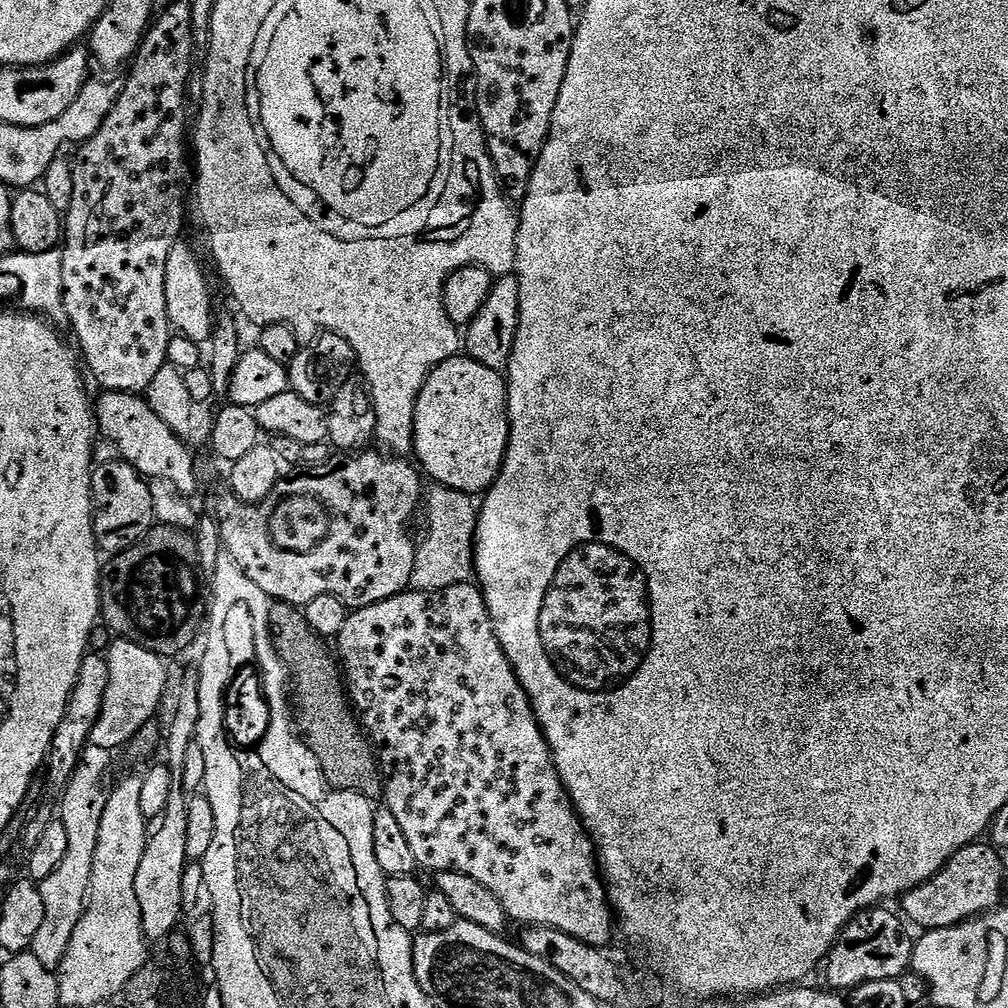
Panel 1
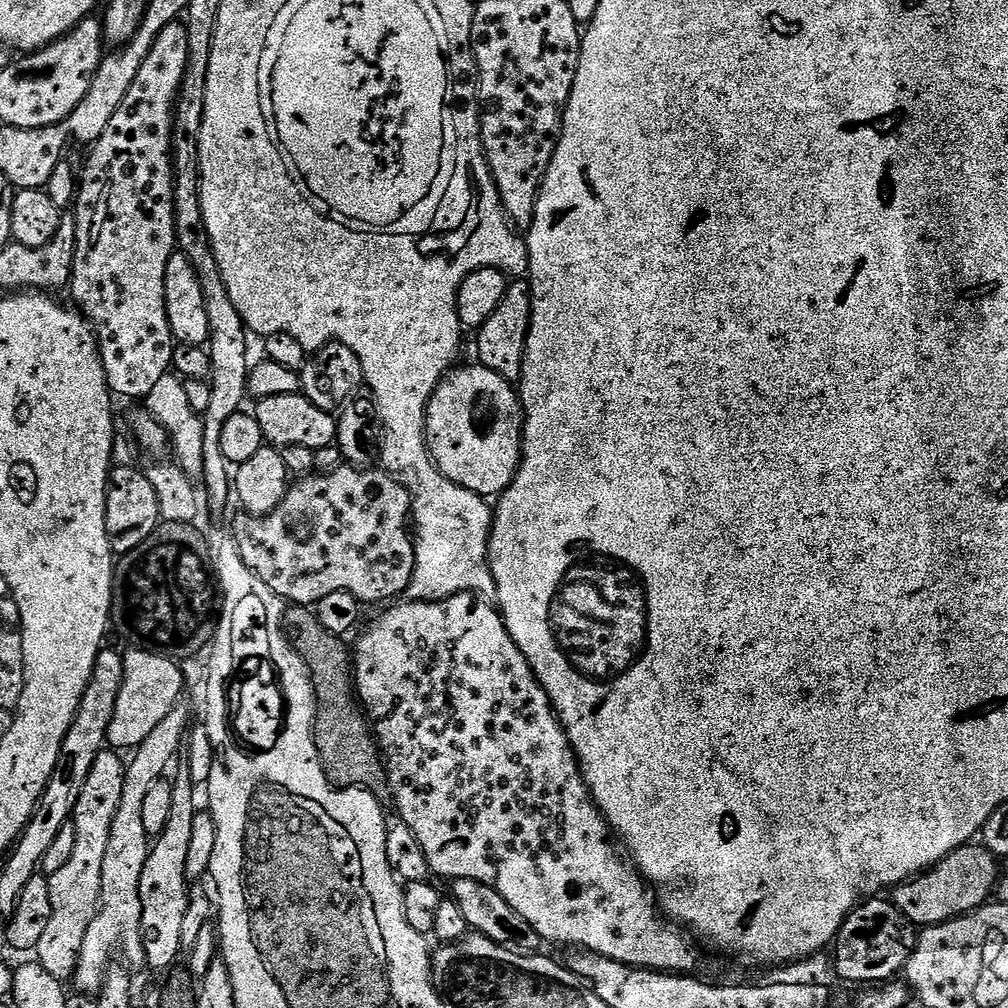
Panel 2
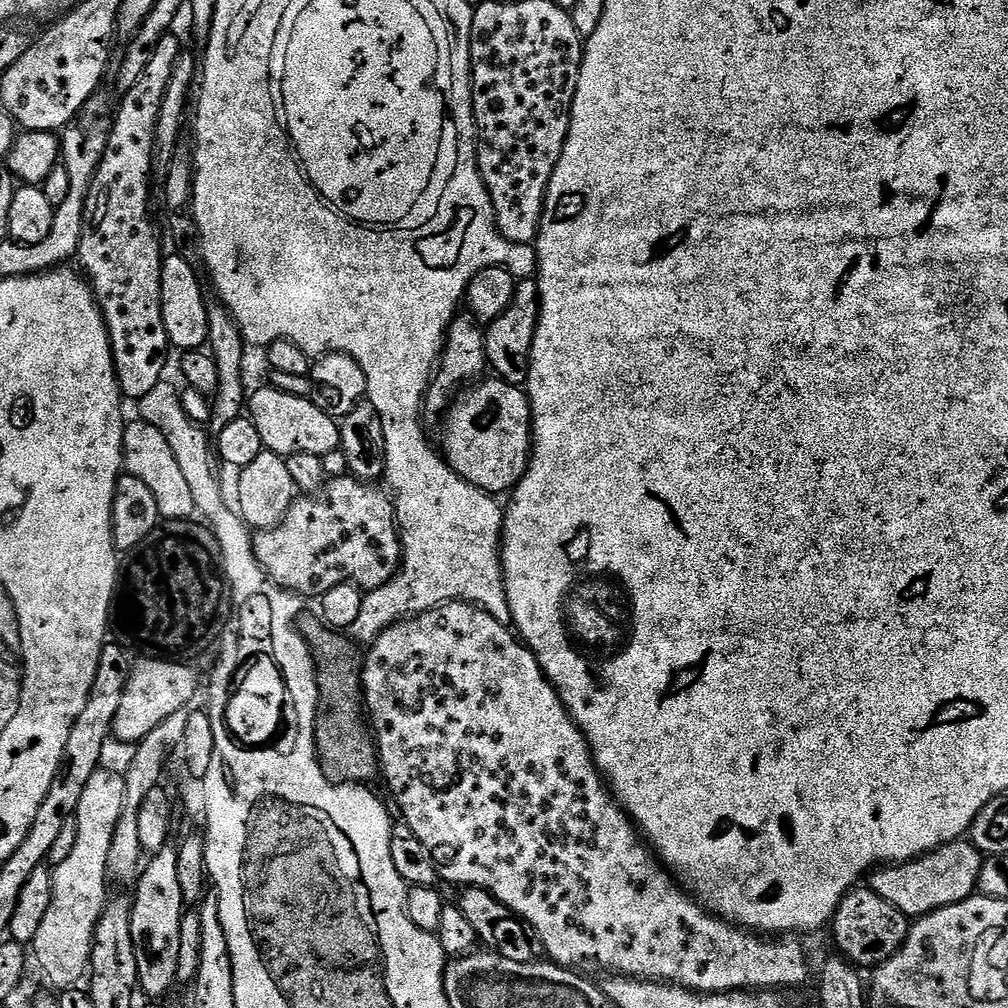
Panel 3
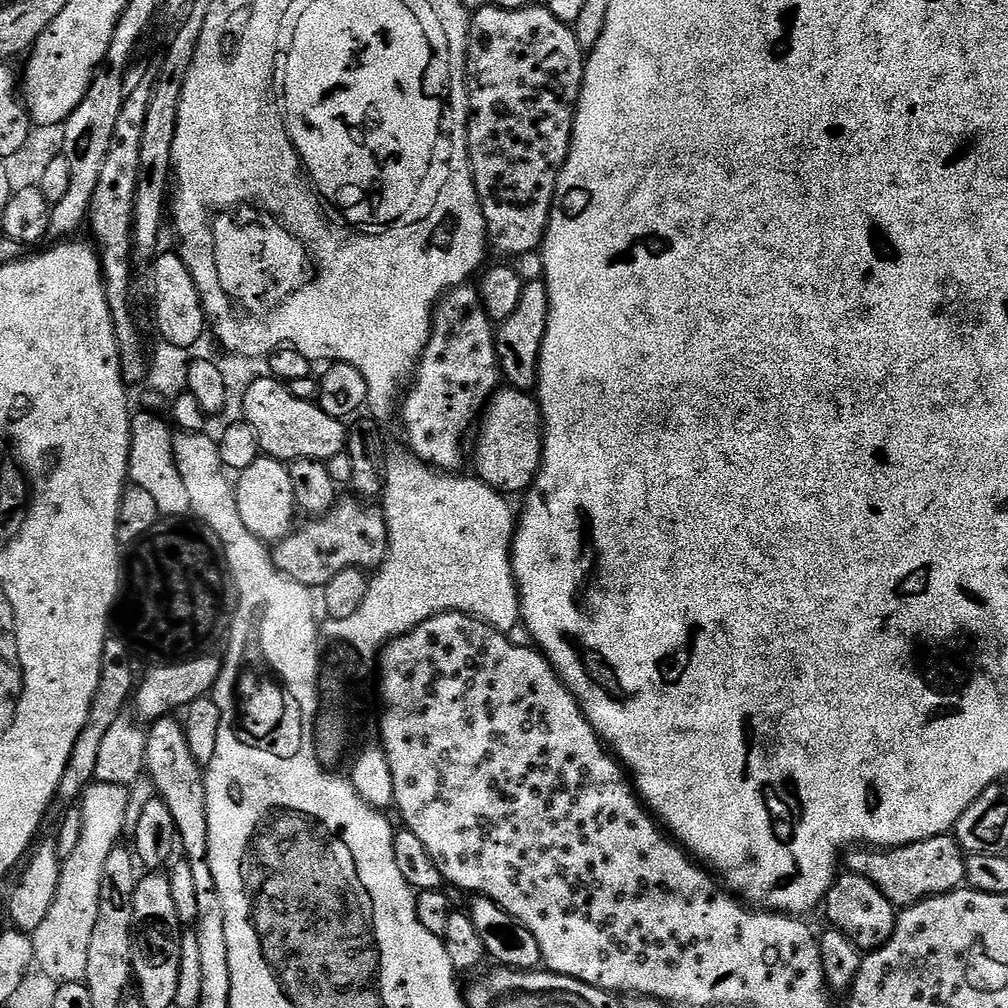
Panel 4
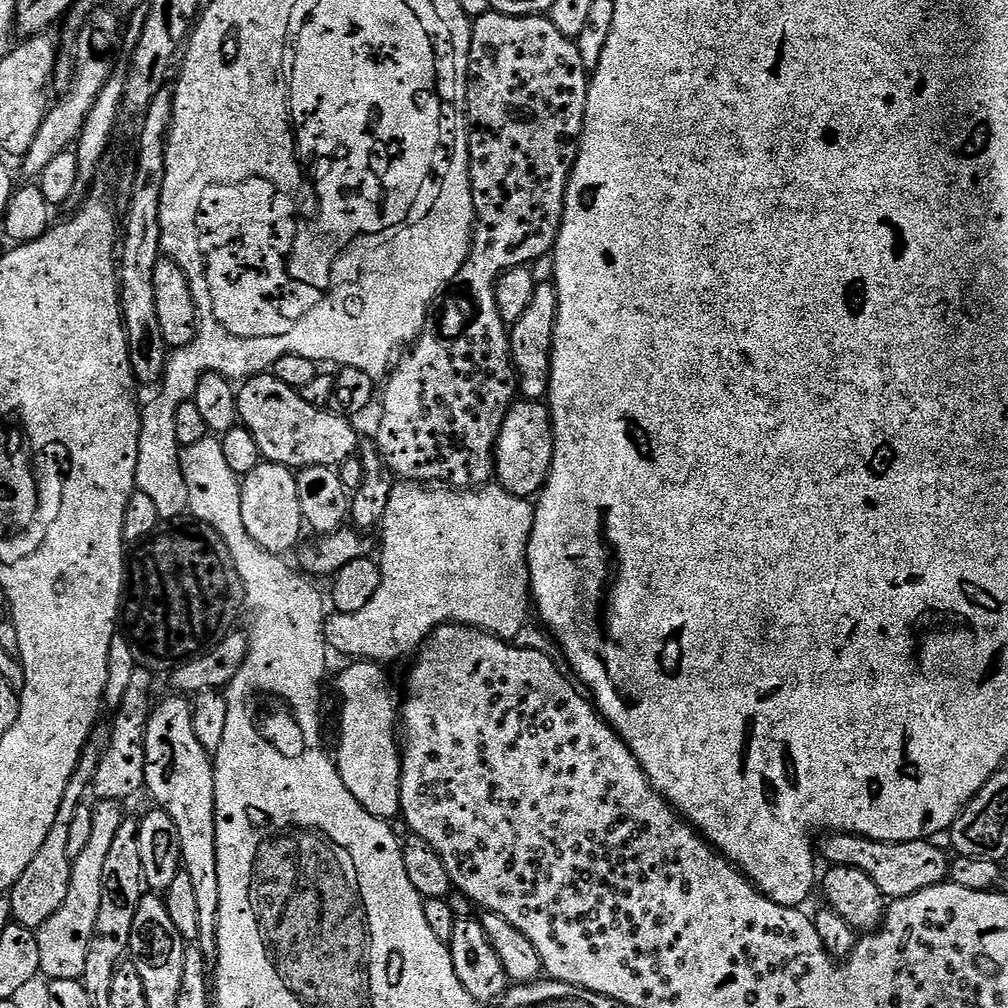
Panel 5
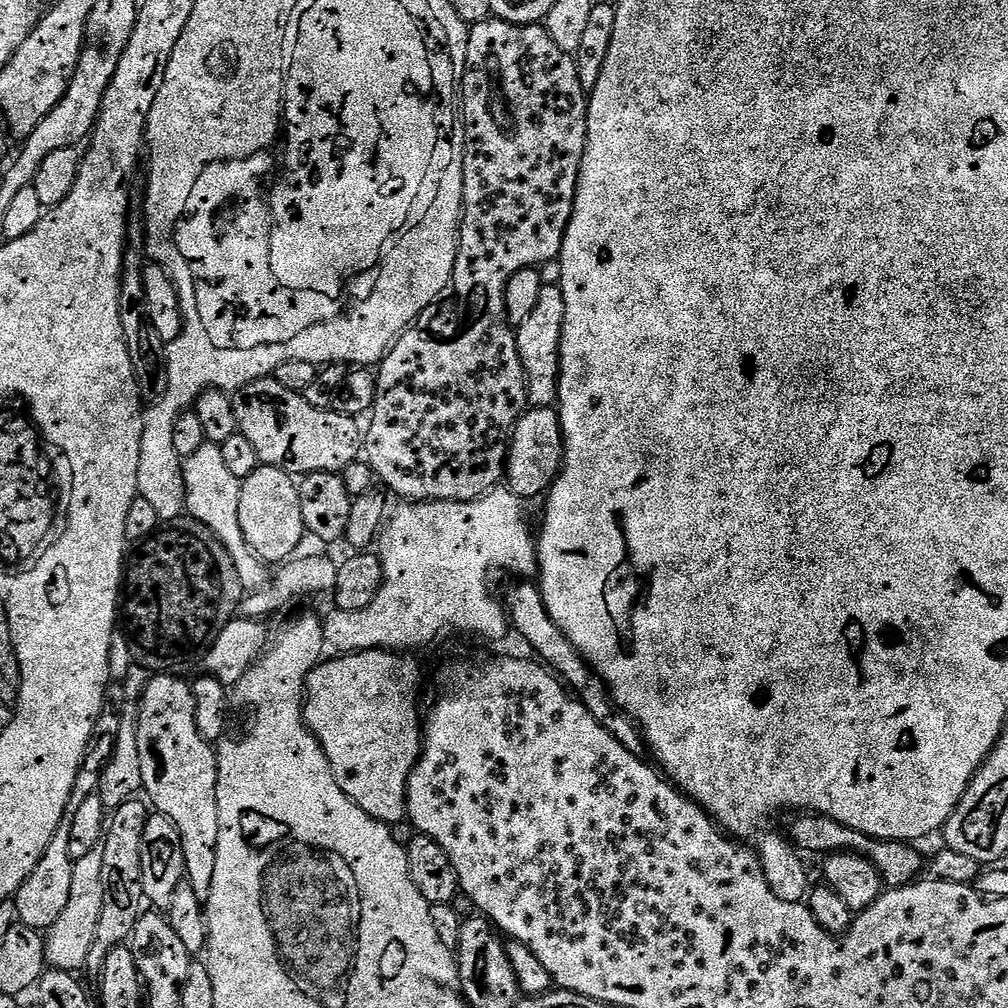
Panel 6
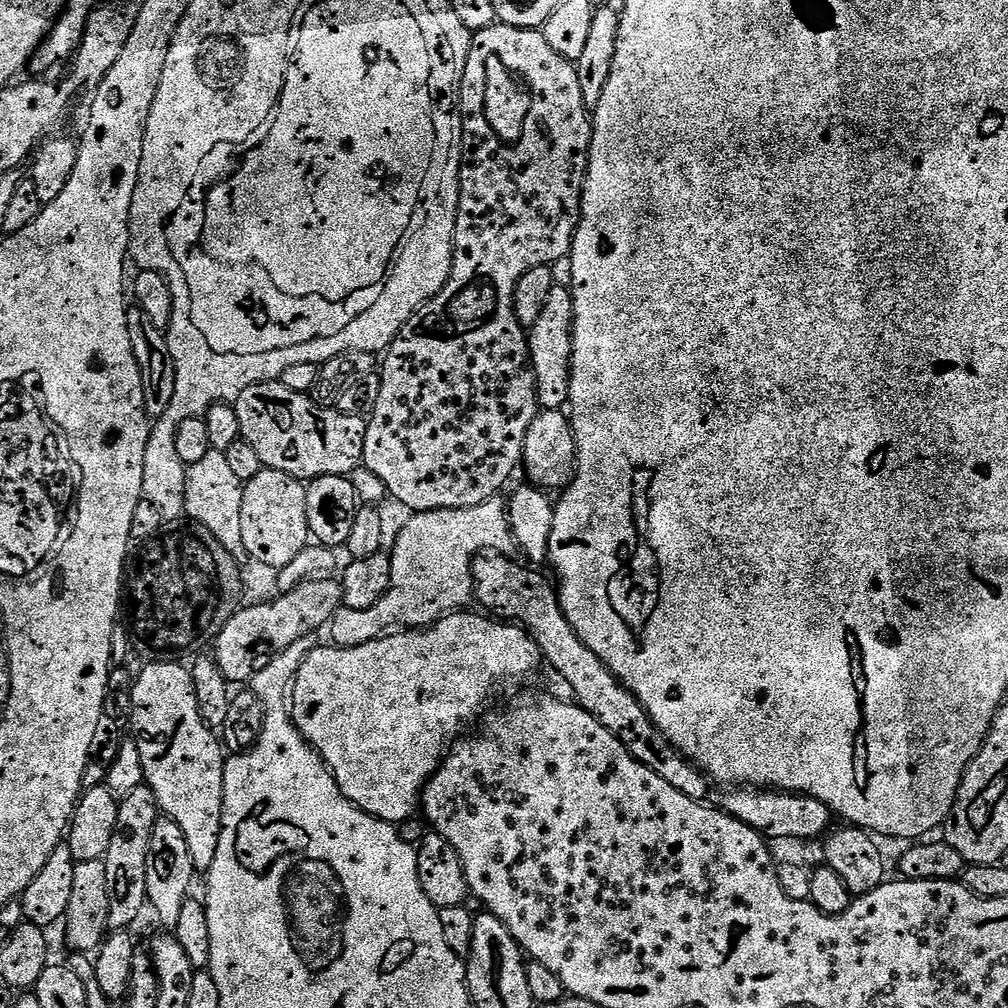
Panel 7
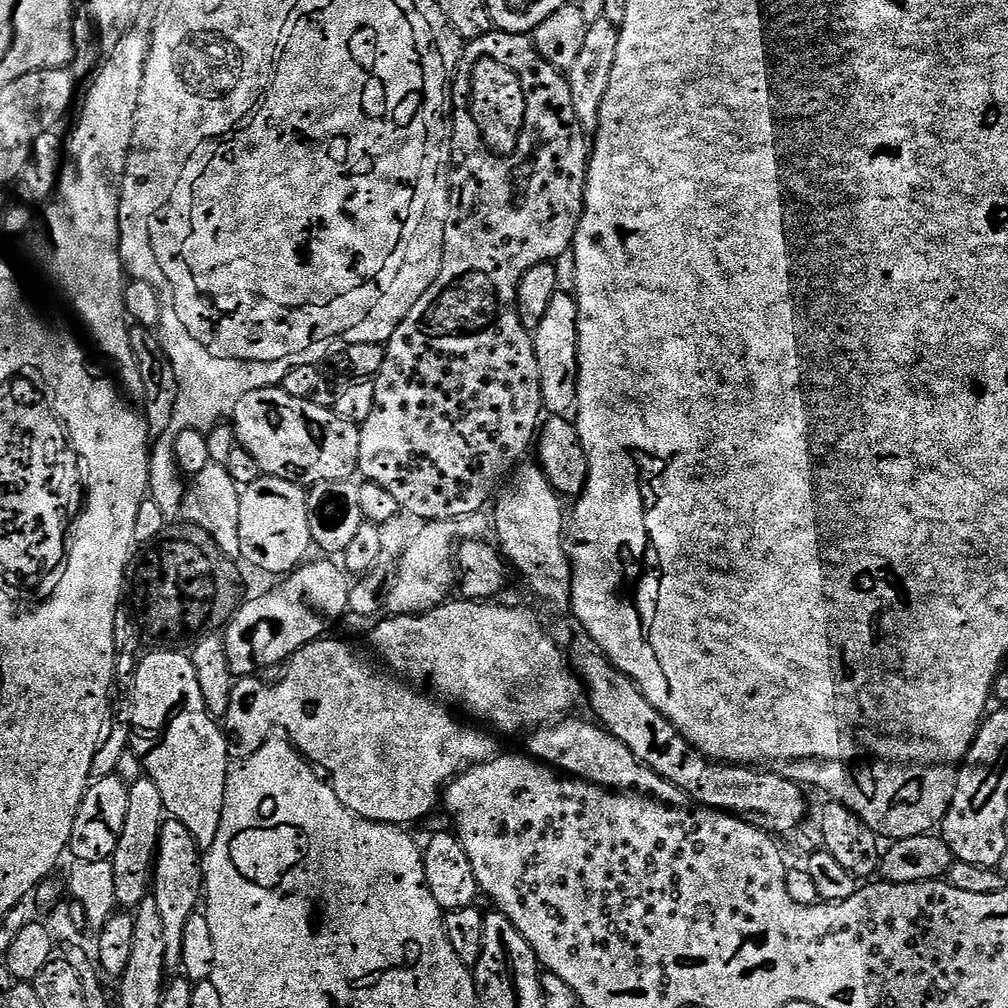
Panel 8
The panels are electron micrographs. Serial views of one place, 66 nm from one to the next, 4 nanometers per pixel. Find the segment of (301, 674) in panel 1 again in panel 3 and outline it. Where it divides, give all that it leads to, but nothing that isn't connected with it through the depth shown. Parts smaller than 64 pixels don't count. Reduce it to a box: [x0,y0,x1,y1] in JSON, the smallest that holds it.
[298,615,380,785]

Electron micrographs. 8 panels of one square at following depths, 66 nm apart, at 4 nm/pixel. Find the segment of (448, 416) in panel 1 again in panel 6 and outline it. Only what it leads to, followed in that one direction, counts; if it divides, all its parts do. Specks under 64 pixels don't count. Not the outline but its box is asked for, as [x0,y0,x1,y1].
[506,407,564,498]

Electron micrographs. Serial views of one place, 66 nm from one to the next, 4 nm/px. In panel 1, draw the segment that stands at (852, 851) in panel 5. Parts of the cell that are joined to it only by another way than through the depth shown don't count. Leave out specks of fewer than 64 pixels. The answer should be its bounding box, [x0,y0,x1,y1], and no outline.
[903,843,1004,930]

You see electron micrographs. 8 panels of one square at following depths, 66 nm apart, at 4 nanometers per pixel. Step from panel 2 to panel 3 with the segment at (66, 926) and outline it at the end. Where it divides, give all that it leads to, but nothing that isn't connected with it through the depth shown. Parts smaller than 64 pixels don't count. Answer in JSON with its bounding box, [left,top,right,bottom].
[30,768,125,990]

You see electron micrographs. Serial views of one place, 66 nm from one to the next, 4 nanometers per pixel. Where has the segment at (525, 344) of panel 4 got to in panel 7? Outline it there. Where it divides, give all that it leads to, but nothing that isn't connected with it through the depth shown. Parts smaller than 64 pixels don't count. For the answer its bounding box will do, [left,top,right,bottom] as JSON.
[528,287,574,409]

